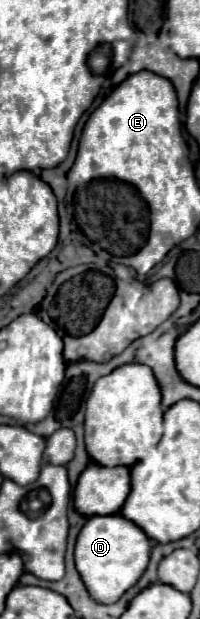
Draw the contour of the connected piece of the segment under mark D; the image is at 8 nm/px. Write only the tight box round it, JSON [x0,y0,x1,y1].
[76,513,150,603]

